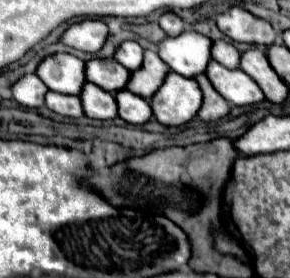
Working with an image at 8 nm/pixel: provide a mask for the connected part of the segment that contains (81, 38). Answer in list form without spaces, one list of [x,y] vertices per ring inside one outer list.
[[[85,19],[81,23],[71,25],[65,35],[63,35],[63,43],[69,47],[75,47],[79,51],[87,51],[87,53],[97,53],[105,39],[109,35],[109,27],[99,21],[99,19]]]

